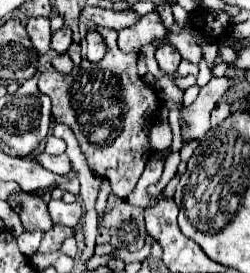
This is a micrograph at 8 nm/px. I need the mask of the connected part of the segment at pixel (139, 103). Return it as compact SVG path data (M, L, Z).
M79 16L79 30L81 30L81 64L73 66L69 74L57 72L53 66L41 72L39 76L39 90L53 100L53 118L55 122L67 124L79 140L79 146L89 162L93 174L107 178L111 182L113 194L119 198L127 198L143 168L149 160L151 146L149 146L149 132L159 120L161 100L153 86L145 84L143 78L137 74L137 52L125 54L117 48L117 32L97 28L95 30L105 38L109 52L99 62L87 60L87 42L85 30L91 28L85 16Z

